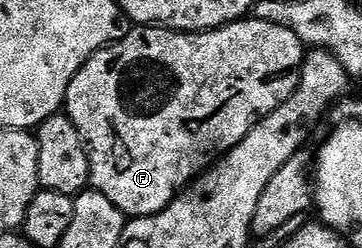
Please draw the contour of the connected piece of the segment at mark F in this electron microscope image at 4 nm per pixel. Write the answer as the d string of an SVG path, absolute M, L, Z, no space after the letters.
M246 16L240 22L232 22L220 26L218 30L199 30L196 32L182 32L166 30L163 26L134 25L118 42L104 46L79 72L75 72L75 80L67 88L63 113L75 124L79 136L85 141L85 151L89 153L89 186L103 192L115 208L119 208L130 219L146 218L152 214L163 212L163 208L175 201L177 195L186 189L194 180L201 177L210 166L218 160L224 159L235 144L239 144L251 132L251 128L259 125L264 118L271 116L275 108L279 108L295 93L297 85L301 83L301 65L305 63L307 48L295 36L295 32L287 32L287 28L279 28L279 24L271 24L267 20L259 20Z

